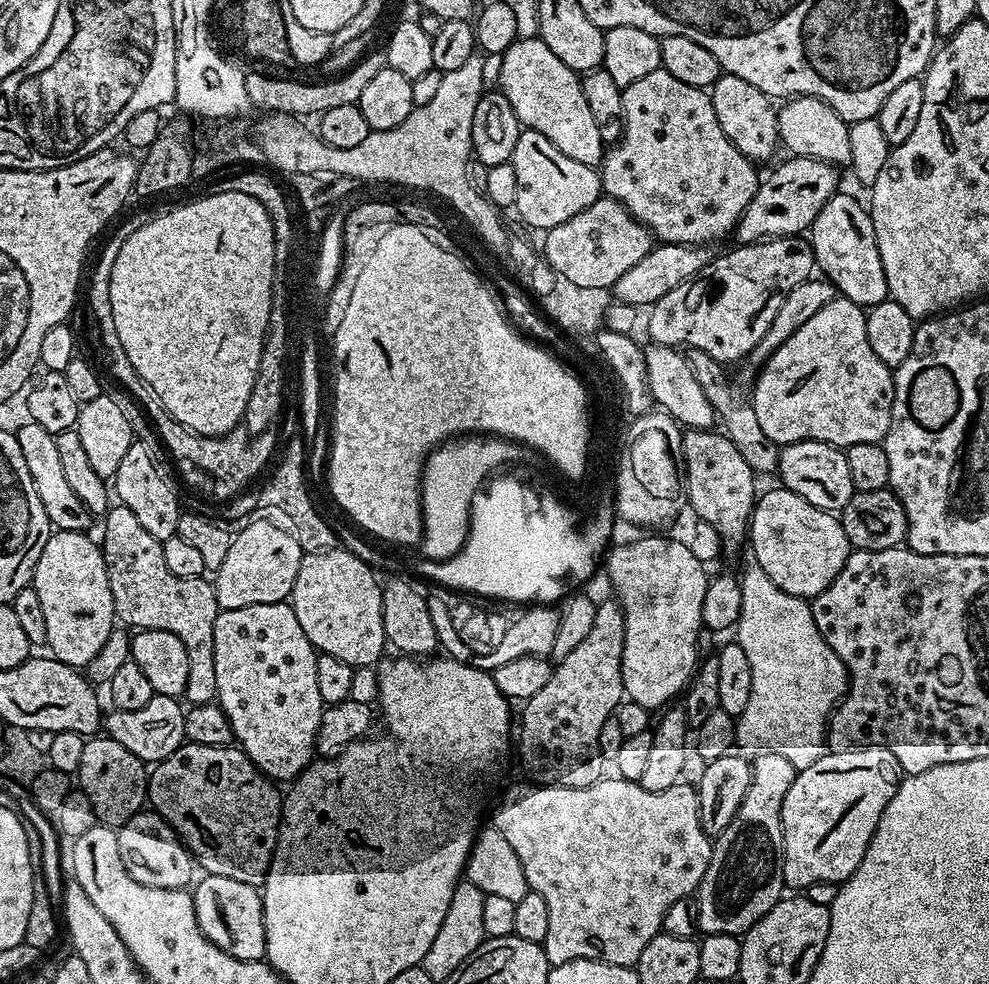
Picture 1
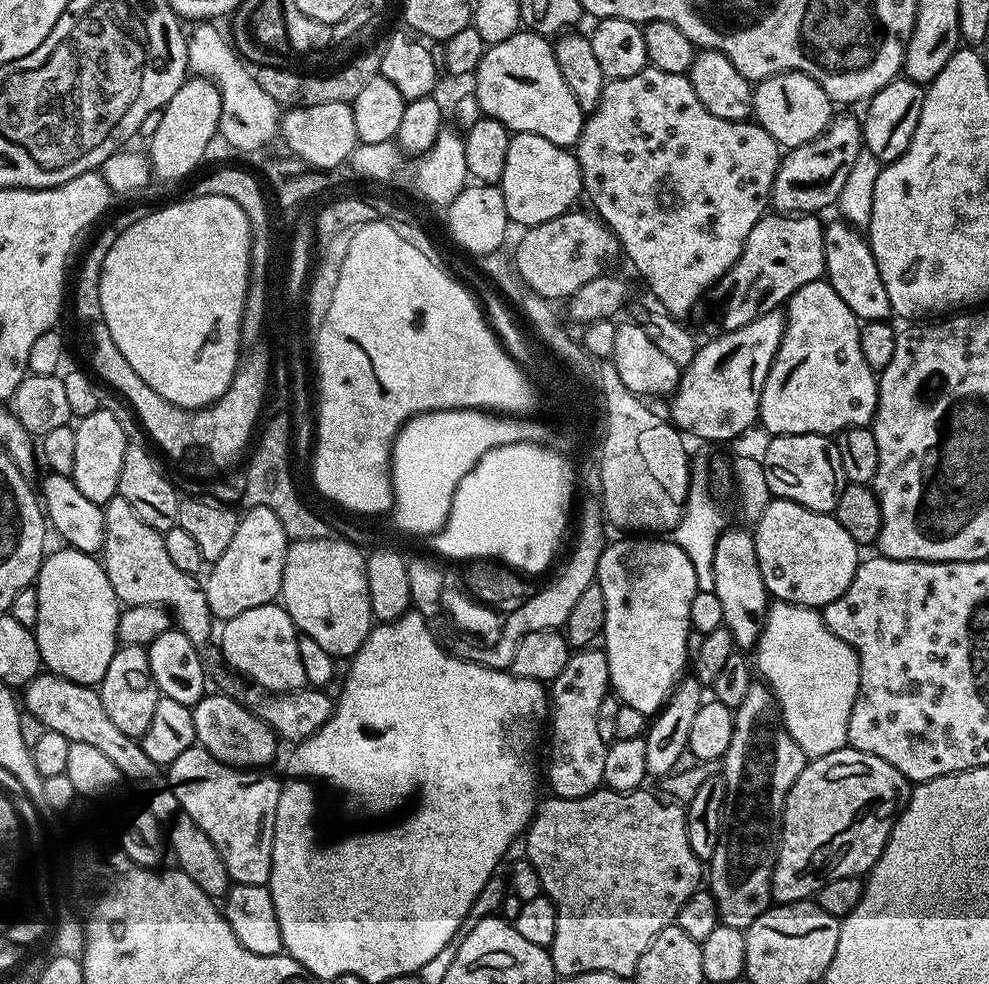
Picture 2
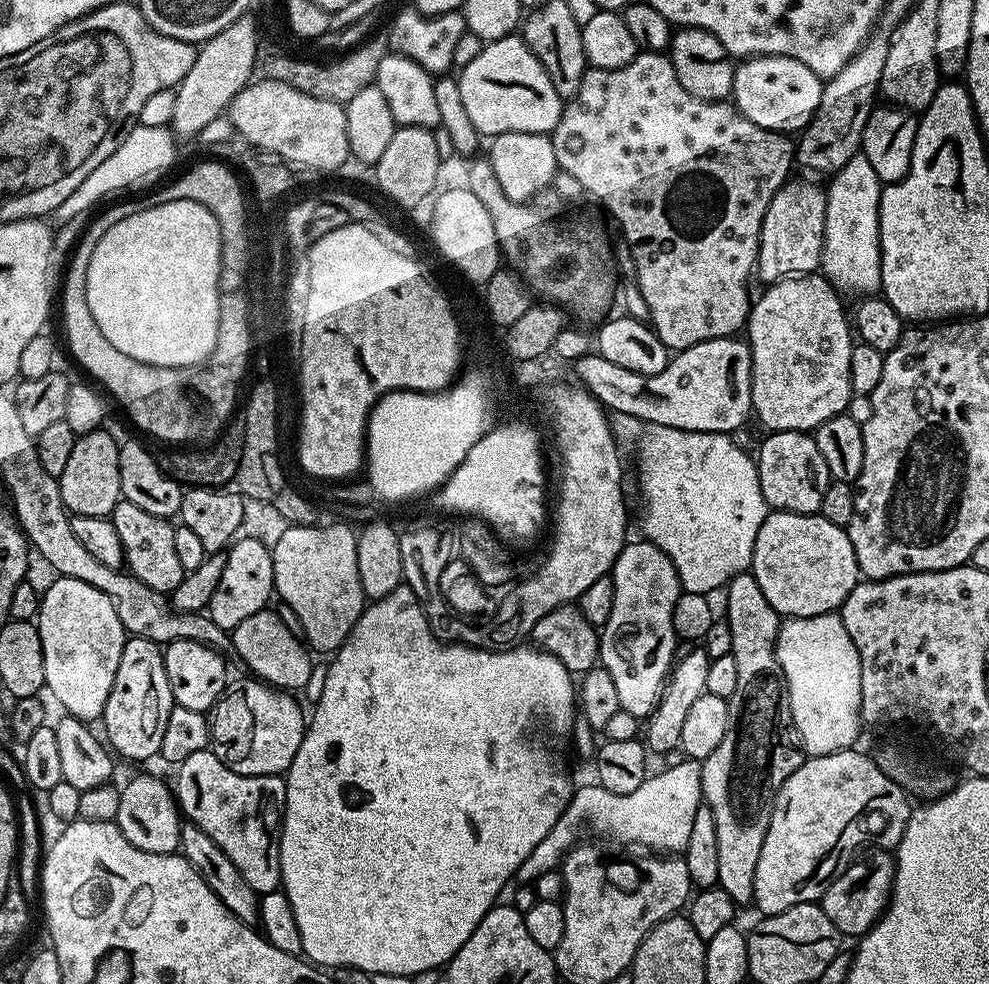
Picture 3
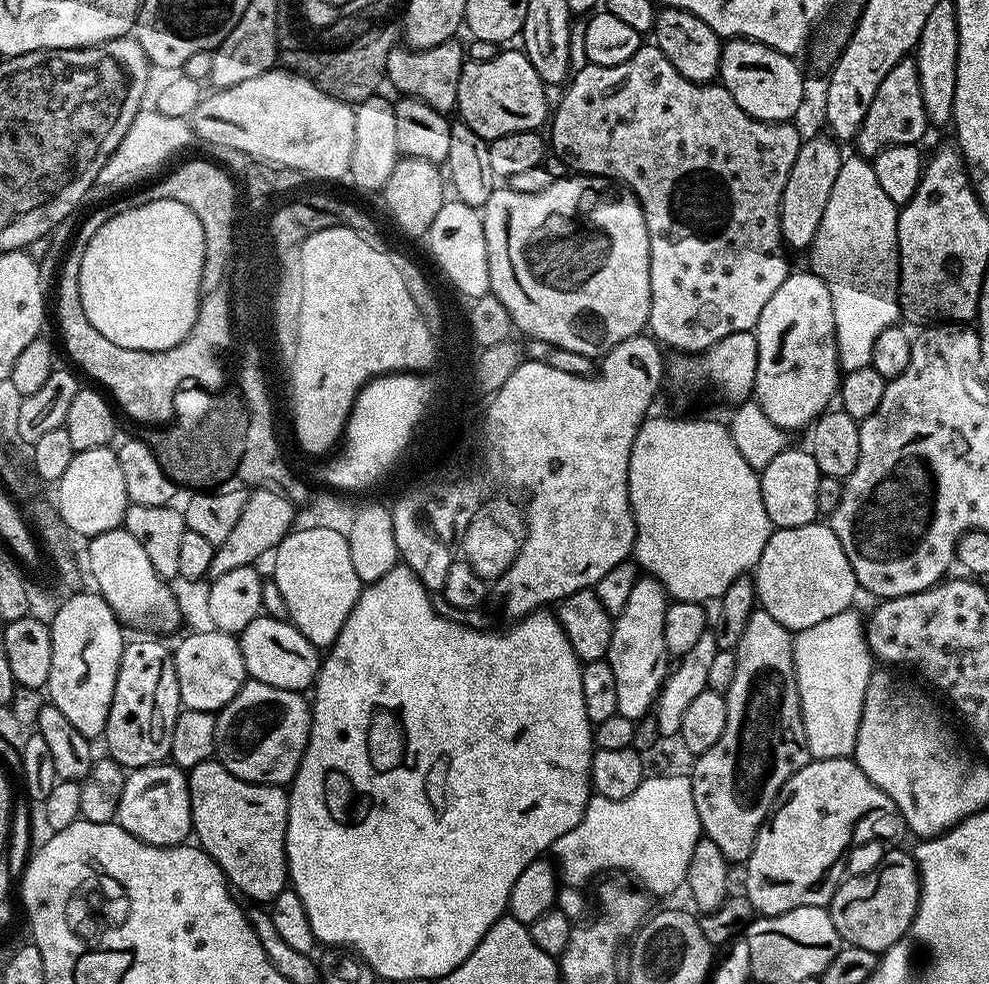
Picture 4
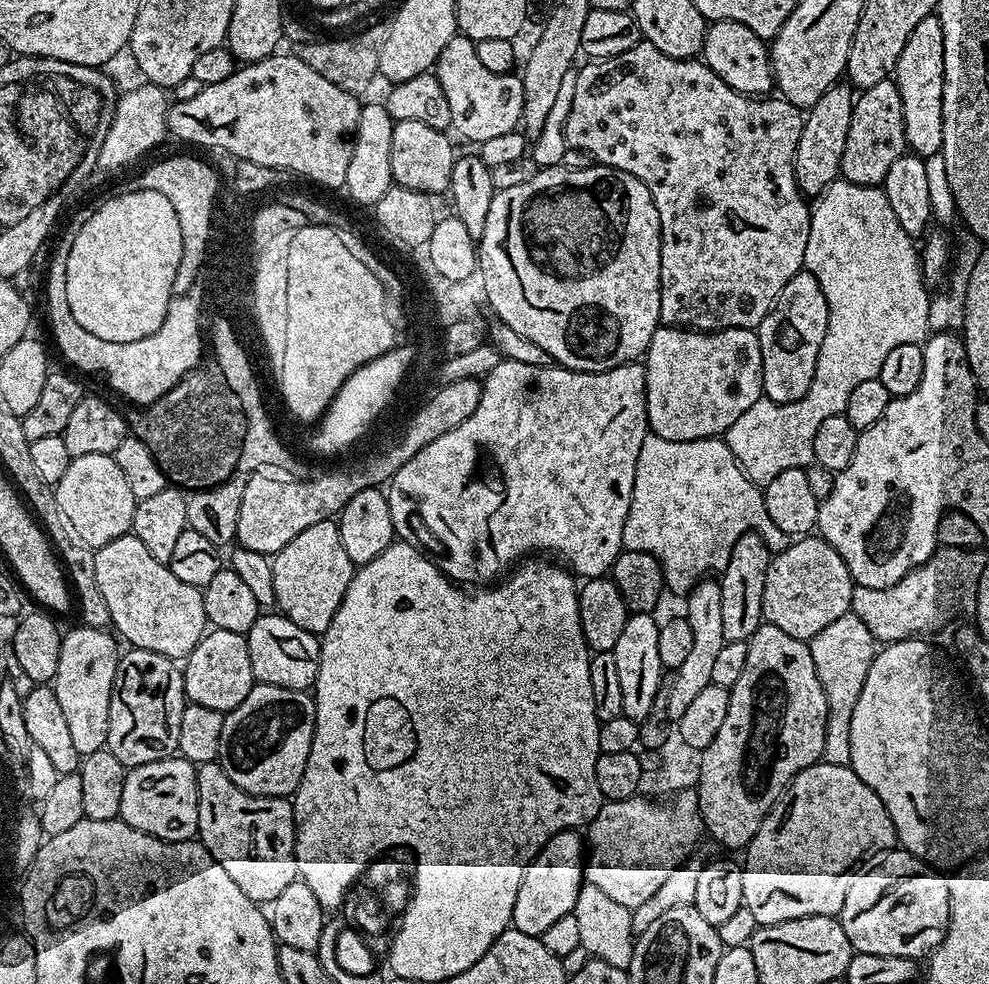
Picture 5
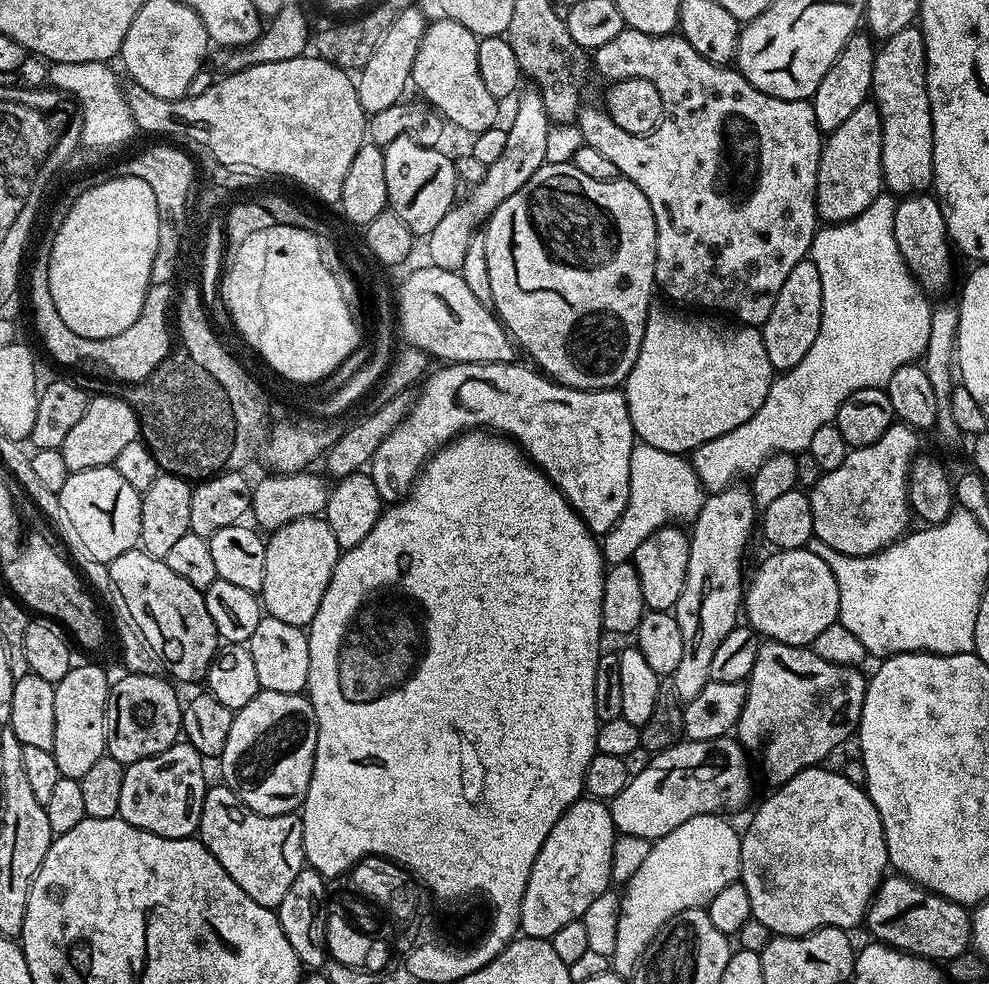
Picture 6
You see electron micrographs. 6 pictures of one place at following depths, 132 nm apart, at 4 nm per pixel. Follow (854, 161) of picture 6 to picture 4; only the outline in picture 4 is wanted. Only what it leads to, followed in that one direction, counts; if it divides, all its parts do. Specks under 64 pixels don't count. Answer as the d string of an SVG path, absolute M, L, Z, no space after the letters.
M899 67L890 70L882 78L882 86L874 94L874 102L866 110L860 129L854 137L855 151L865 158L873 158L888 147L899 144L919 145L924 131L930 128L929 118L923 106L919 74L915 70L901 71Z

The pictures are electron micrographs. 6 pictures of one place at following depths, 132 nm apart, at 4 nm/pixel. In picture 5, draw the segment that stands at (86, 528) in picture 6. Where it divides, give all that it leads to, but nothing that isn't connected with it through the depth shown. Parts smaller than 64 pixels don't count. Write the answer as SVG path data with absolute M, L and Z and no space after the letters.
M115 455L74 456L54 489L58 506L66 514L71 531L88 542L91 548L98 549L131 529L137 501L134 494L130 494L130 486L122 470L118 470Z

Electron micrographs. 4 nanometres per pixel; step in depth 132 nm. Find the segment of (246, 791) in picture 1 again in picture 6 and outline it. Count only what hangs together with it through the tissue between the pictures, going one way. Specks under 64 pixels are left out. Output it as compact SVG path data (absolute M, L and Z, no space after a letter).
M223 786L205 791L198 839L218 858L222 870L238 882L243 892L250 894L254 902L273 910L279 909L286 890L290 890L290 882L306 867L304 821L296 812L263 816L250 810Z

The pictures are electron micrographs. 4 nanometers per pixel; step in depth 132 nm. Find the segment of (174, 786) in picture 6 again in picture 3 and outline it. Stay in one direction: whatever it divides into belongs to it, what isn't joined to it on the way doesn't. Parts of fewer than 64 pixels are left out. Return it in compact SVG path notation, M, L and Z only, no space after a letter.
M136 776L120 788L120 801L115 824L122 830L126 842L150 854L172 854L180 846L182 813L176 803L173 789L156 776Z

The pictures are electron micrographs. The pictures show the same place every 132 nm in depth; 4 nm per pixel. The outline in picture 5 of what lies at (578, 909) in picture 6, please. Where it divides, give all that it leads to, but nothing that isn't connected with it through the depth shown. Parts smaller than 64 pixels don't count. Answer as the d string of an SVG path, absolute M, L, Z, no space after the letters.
M575 831L563 832L554 838L530 861L524 871L522 882L518 886L518 898L514 902L511 927L522 930L522 934L541 936L558 918L570 916L574 910L574 902L578 902L578 890L585 883L584 865L586 863L586 848Z

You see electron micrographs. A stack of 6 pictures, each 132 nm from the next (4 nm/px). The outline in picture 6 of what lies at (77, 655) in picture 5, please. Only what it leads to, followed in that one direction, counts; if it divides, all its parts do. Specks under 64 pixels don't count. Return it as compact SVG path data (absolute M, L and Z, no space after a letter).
M77 663L54 690L54 746L51 753L58 762L61 776L78 780L106 755L104 747L104 712L108 709L110 679L96 664Z

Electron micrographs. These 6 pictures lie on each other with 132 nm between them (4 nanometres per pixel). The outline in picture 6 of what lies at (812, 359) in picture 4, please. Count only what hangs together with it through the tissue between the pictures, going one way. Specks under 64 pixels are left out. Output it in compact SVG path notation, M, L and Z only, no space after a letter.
M805 258L790 270L786 282L782 282L774 310L770 310L770 318L762 325L766 354L773 369L791 370L806 358L806 350L810 350L810 346L814 346L814 338L818 338L821 318L822 278L818 278L818 266L814 266L811 258Z

